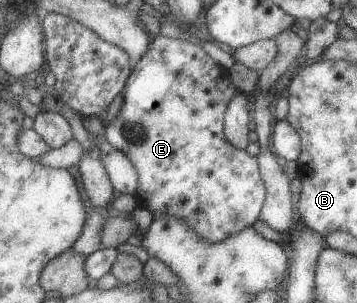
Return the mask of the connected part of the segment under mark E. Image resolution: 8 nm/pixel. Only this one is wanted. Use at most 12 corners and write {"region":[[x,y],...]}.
{"region":[[158,35],[105,138],[136,206],[218,243],[258,220],[256,157],[201,47]]}

